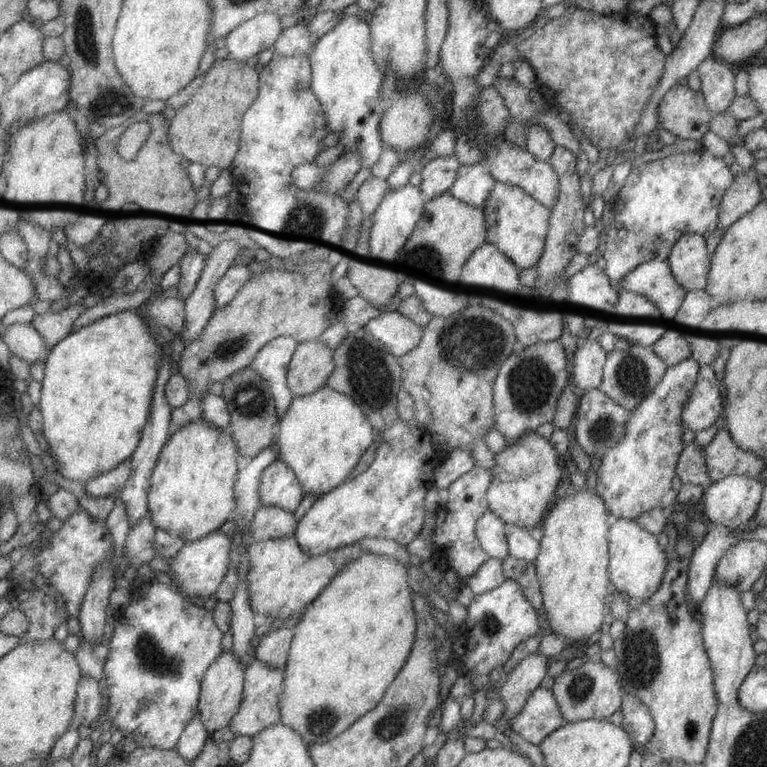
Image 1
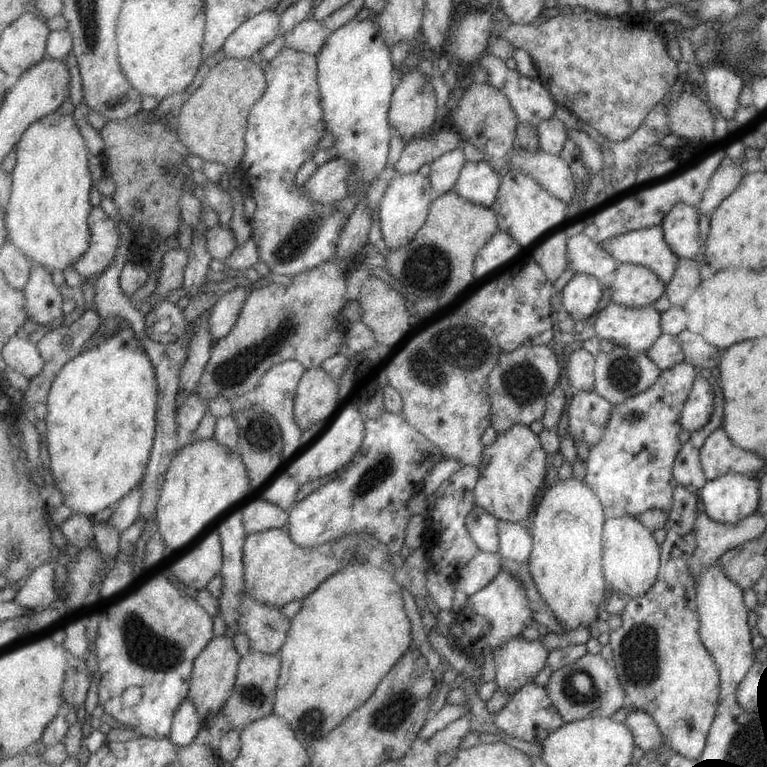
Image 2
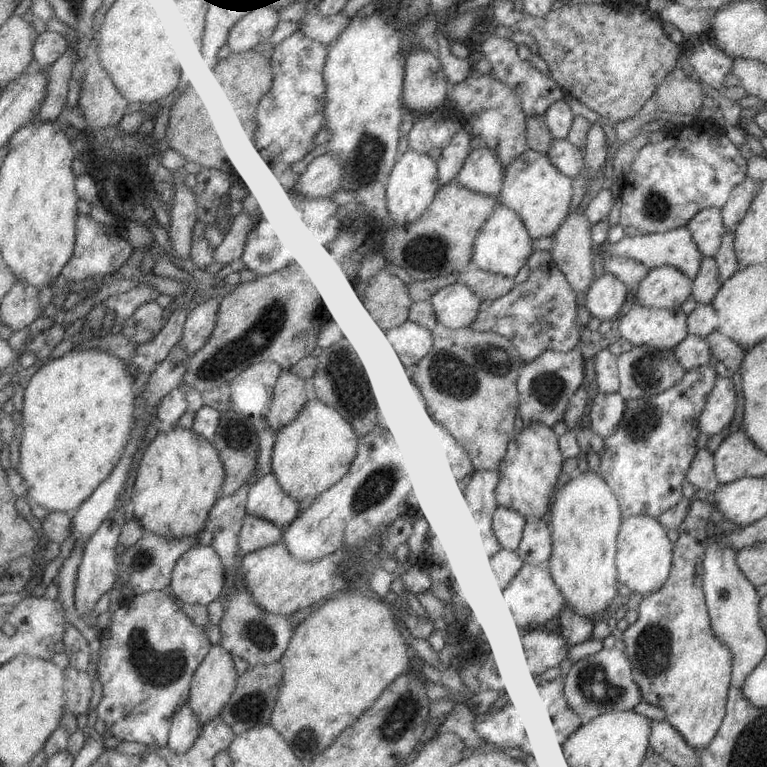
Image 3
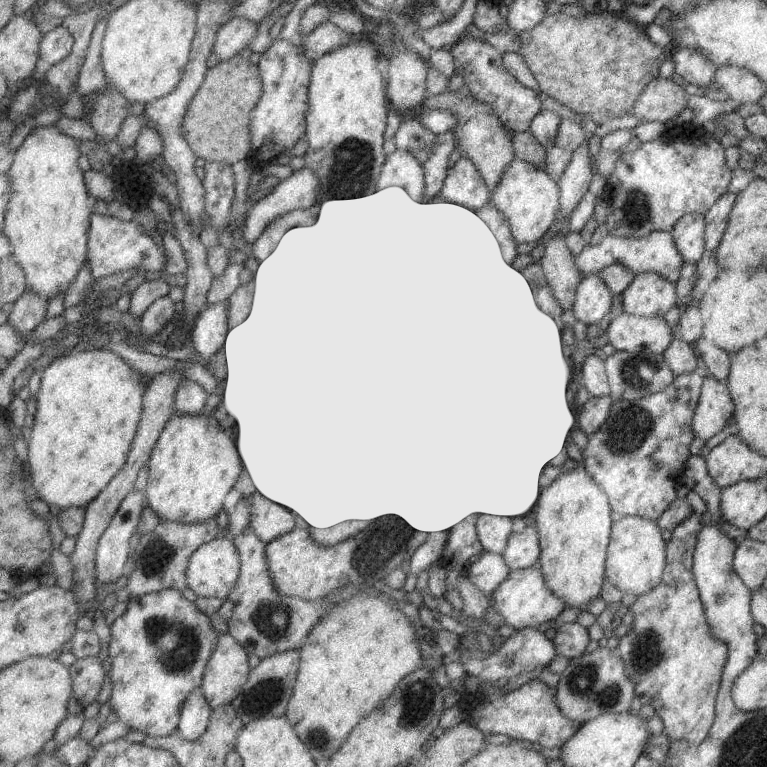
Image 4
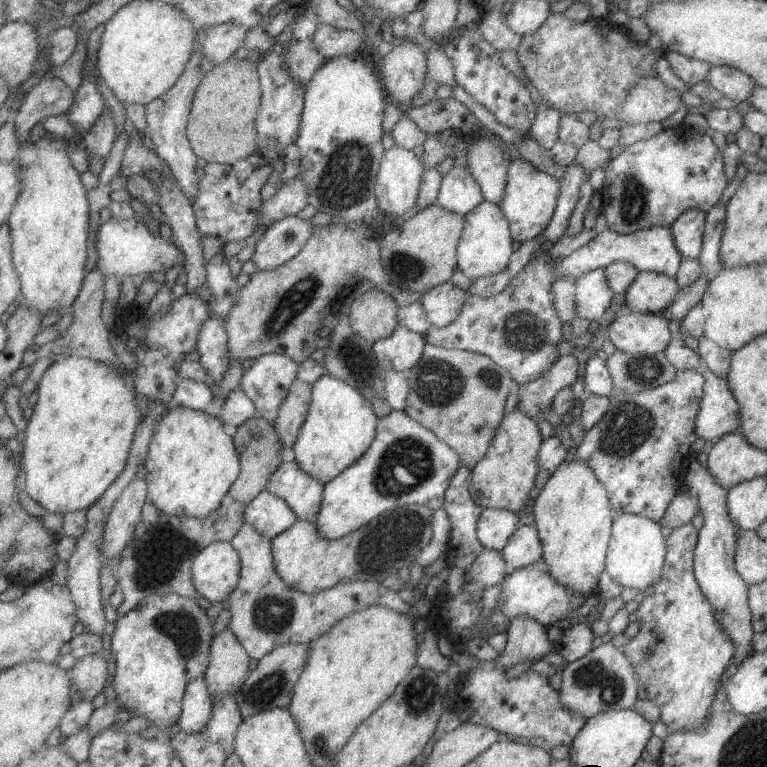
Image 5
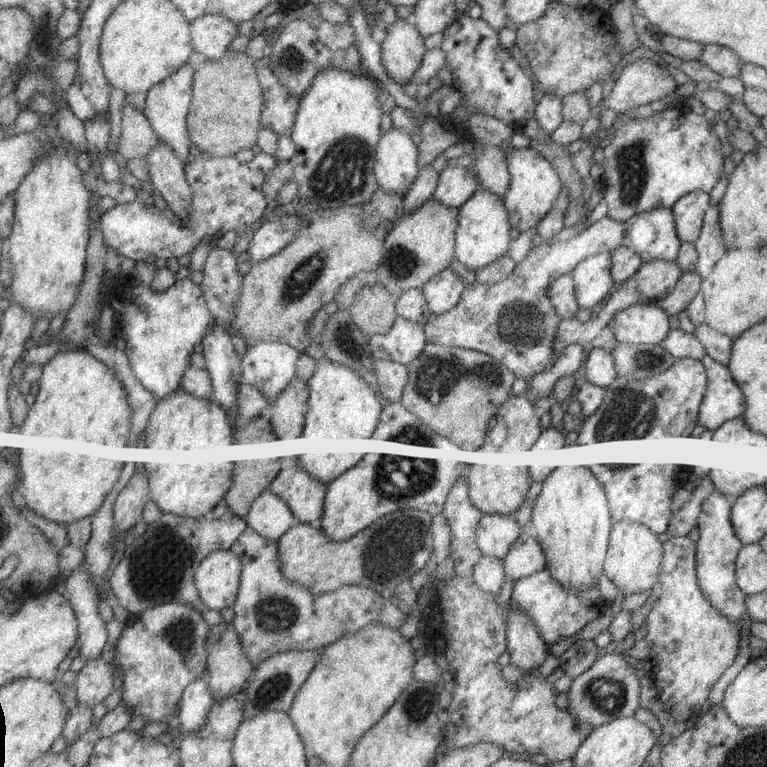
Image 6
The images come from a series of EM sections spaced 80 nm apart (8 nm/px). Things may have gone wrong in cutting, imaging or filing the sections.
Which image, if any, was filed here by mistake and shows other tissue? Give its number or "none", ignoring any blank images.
none

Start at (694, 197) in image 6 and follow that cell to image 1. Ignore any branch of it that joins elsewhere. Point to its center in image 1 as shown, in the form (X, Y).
(688, 259)

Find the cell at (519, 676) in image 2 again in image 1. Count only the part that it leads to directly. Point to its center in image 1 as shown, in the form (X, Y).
(532, 669)

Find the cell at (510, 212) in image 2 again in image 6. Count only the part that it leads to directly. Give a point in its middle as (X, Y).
(533, 185)

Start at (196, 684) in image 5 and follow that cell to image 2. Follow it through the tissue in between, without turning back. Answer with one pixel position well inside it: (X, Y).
(189, 724)

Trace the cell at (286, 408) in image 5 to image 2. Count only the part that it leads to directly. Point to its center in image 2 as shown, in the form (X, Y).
(318, 396)

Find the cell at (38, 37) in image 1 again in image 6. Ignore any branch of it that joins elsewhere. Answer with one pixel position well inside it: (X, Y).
(11, 33)

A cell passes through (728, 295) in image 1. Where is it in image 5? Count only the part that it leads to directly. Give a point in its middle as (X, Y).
(766, 216)

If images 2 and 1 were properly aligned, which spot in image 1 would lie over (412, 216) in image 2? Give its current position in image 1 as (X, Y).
(403, 224)

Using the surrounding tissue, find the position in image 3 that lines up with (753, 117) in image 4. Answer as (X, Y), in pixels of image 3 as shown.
(762, 112)

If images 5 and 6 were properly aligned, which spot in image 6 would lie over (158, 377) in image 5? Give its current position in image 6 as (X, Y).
(158, 367)

